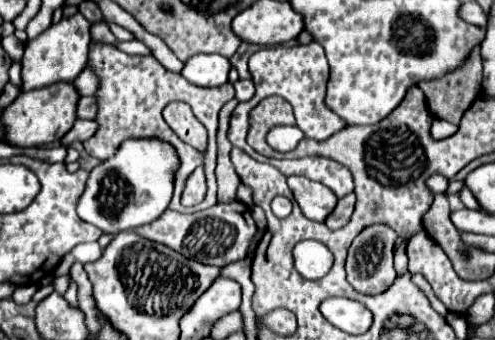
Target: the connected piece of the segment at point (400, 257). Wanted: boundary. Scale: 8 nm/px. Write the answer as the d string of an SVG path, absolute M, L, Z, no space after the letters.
M405 237L405 241L395 247L395 269L397 269L397 273L405 273L407 271L407 253L405 253L405 249L407 249L409 239L411 237Z

